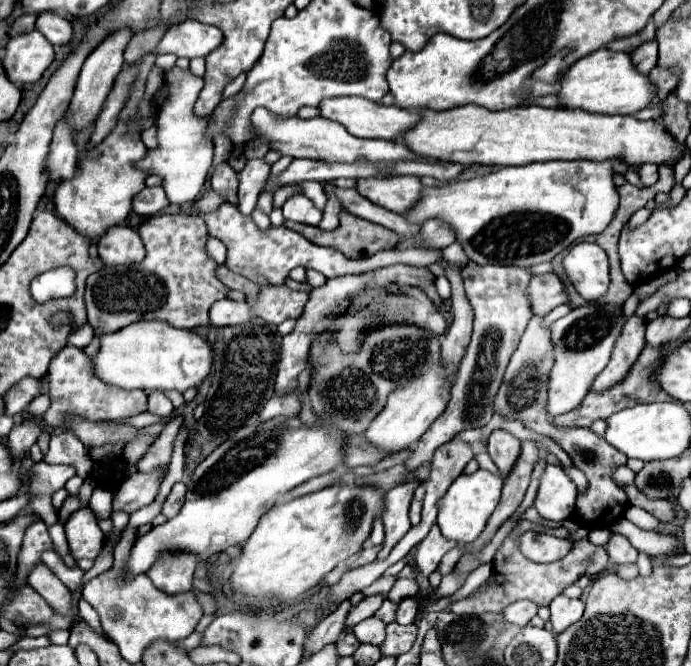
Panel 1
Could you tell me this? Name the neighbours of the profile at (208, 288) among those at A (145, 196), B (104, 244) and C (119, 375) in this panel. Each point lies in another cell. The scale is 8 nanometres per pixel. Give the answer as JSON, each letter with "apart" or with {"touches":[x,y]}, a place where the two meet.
{"A":{"touches":[152,215]},"B":{"touches":[137,261]},"C":{"touches":[148,320]}}

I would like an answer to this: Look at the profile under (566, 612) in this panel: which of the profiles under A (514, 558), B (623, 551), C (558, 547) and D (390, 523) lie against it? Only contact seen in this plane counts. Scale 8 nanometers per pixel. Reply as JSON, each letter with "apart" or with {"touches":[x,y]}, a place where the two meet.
{"A":{"touches":[554,598]},"B":"apart","C":"apart","D":"apart"}

